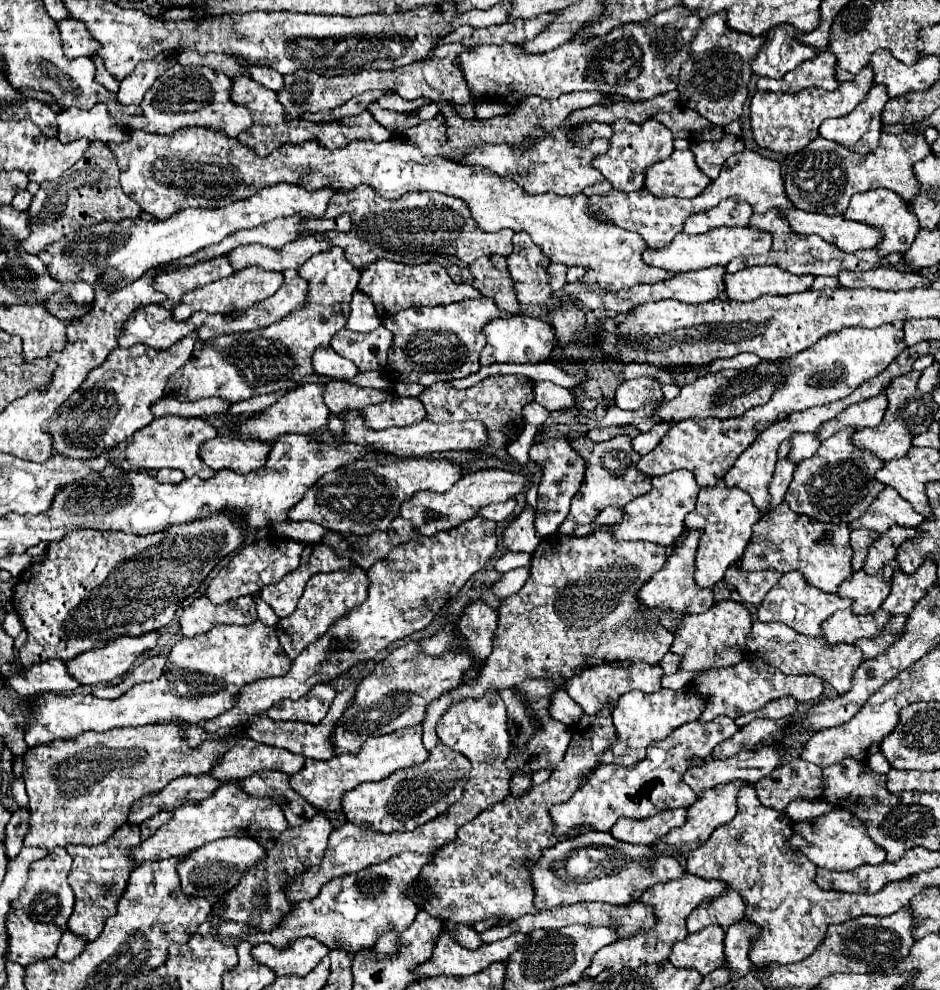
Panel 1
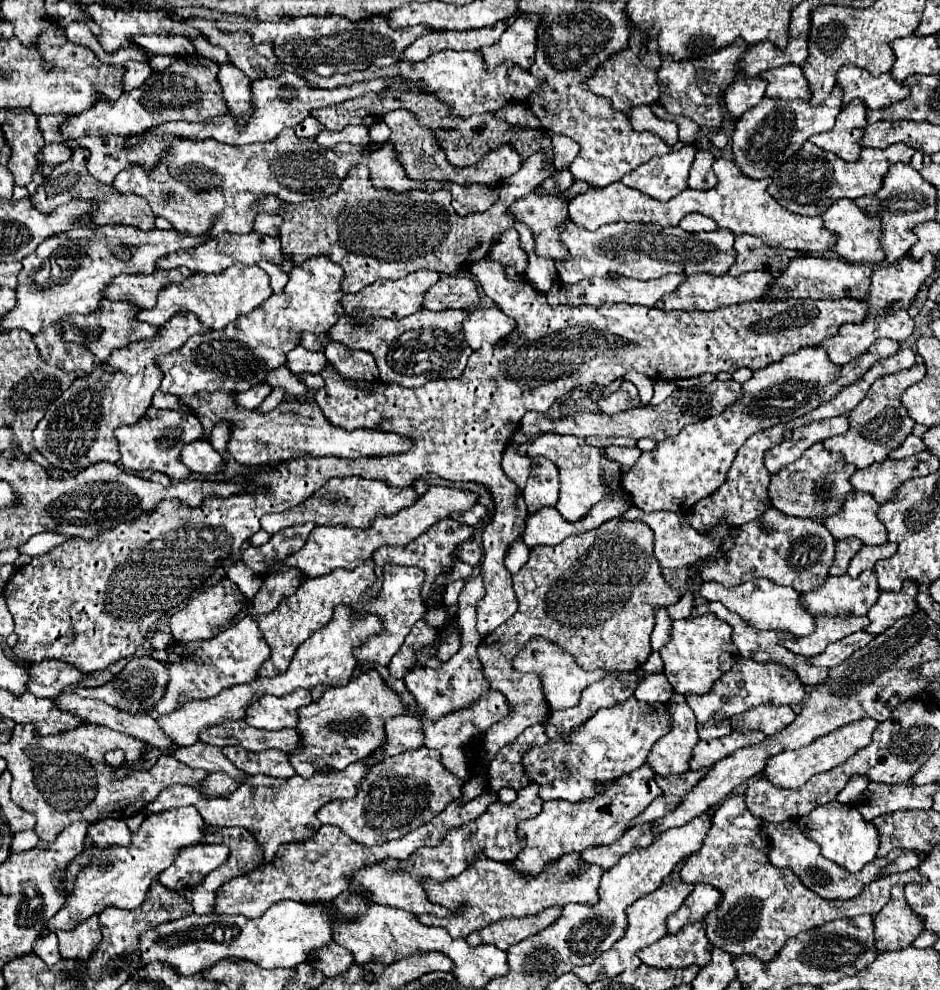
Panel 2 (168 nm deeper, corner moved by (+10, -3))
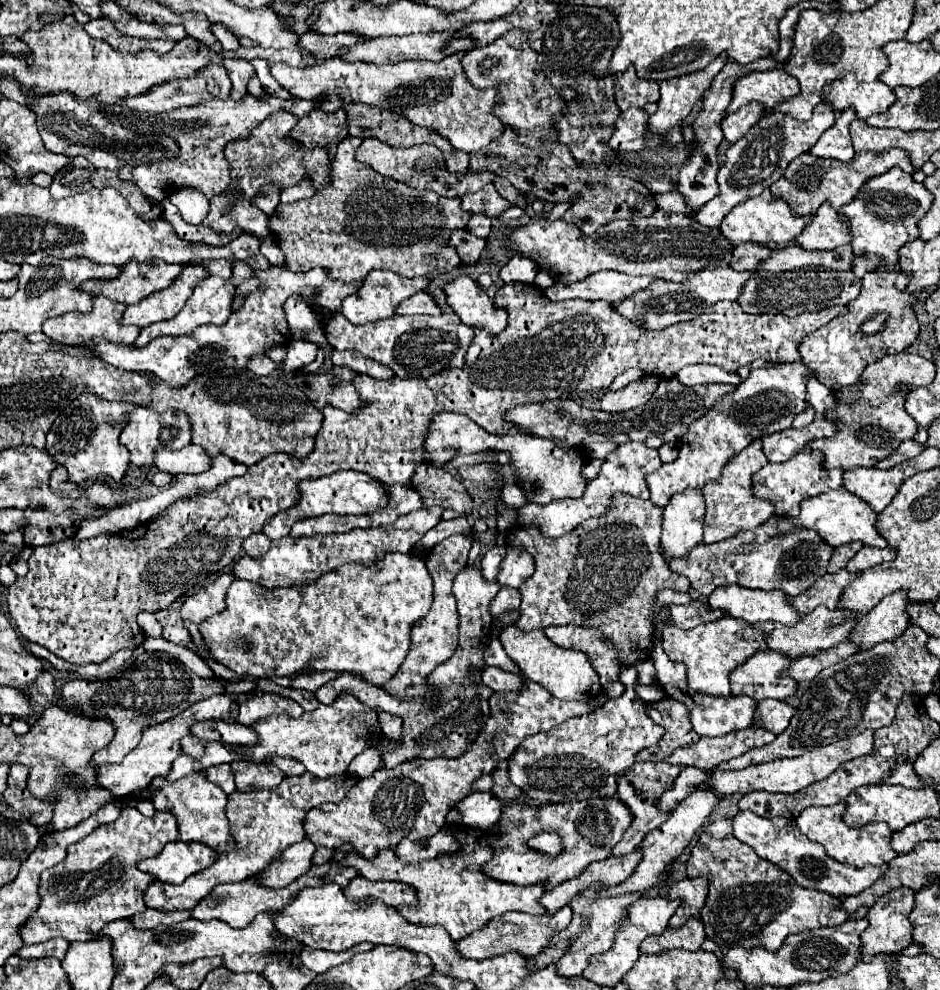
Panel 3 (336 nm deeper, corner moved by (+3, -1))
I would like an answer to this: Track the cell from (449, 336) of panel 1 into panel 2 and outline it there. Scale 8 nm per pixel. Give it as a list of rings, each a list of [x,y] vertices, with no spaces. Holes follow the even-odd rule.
[[[448,309],[448,311],[416,311],[404,319],[384,319],[370,317],[358,323],[342,315],[338,323],[328,331],[332,341],[340,341],[352,349],[370,351],[380,369],[380,381],[386,385],[400,387],[422,387],[428,379],[456,379],[464,373],[466,361],[472,349],[464,341],[462,323],[468,311]]]

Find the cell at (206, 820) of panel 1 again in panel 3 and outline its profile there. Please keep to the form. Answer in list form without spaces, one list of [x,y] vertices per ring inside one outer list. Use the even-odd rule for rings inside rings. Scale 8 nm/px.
[[[123,805],[117,821],[97,827],[67,849],[61,863],[43,871],[39,877],[39,909],[19,929],[25,945],[43,943],[53,937],[67,941],[91,941],[103,925],[129,919],[143,913],[143,891],[151,883],[149,873],[137,869],[137,861],[155,857],[169,843],[179,839],[177,819],[171,813],[155,813],[155,817],[143,817],[135,807]]]

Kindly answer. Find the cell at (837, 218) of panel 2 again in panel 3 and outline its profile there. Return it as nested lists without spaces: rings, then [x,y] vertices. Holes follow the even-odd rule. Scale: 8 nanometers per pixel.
[[[823,203],[817,213],[813,215],[811,223],[799,237],[795,237],[795,243],[807,251],[817,251],[817,249],[835,249],[839,245],[851,243],[851,233],[849,227],[843,225],[837,217],[839,213],[831,209],[831,205]]]

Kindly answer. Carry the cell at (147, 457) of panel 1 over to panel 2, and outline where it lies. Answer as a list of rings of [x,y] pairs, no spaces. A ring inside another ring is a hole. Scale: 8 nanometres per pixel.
[[[150,407],[144,419],[136,425],[118,427],[114,431],[120,449],[120,463],[124,463],[130,471],[160,471],[166,473],[174,481],[184,481],[192,473],[184,463],[180,463],[180,451],[184,441],[196,441],[202,437],[202,423],[190,413],[184,411],[170,411],[170,409],[156,409]]]

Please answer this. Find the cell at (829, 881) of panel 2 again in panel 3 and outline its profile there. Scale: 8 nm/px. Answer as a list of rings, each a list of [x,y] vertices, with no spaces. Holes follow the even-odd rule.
[[[739,811],[733,817],[733,835],[741,843],[753,847],[755,853],[759,857],[763,857],[765,861],[771,861],[779,869],[787,871],[797,881],[797,885],[807,887],[807,889],[817,889],[817,891],[829,893],[833,897],[859,895],[863,889],[871,887],[885,871],[885,867],[855,869],[855,867],[849,867],[849,865],[843,865],[843,863],[831,859],[825,853],[823,845],[813,843],[811,839],[803,837],[803,833],[799,833],[793,819],[765,819],[751,811]]]

